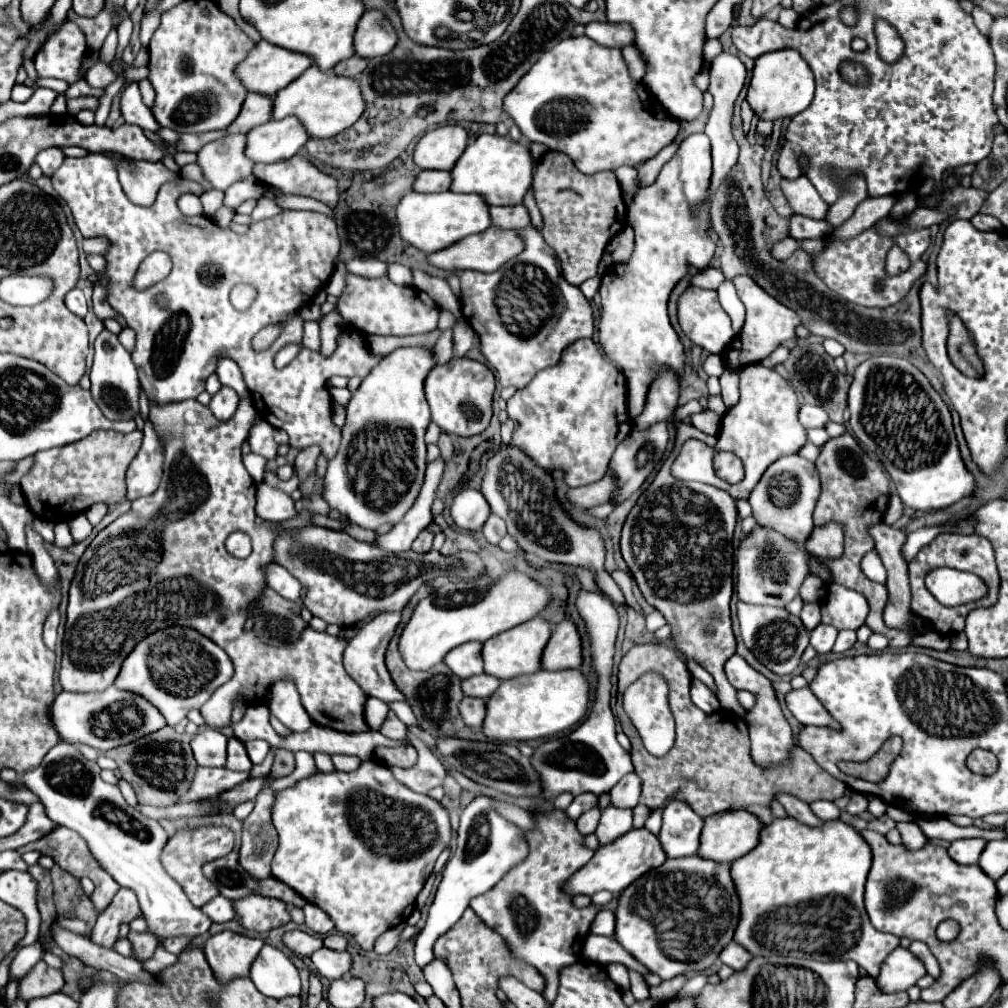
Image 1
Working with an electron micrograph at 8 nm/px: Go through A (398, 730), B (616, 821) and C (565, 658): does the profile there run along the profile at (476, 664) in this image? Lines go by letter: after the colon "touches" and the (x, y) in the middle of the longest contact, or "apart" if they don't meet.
A: apart
B: apart
C: apart

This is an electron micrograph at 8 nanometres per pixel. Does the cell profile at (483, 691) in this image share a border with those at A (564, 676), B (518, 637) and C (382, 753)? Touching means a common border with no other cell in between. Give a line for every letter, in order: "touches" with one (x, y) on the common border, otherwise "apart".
A: touches (495, 690)
B: touches (492, 676)
C: apart

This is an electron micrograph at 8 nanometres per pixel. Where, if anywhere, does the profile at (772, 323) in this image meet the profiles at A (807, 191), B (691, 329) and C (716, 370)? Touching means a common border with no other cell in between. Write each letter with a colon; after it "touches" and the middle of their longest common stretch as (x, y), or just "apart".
A: apart
B: touches (729, 344)
C: touches (723, 362)

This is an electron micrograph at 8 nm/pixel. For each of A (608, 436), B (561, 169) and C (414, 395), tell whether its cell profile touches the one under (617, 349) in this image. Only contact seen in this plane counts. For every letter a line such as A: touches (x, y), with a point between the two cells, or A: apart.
A: touches (622, 374)
B: touches (625, 215)
C: apart

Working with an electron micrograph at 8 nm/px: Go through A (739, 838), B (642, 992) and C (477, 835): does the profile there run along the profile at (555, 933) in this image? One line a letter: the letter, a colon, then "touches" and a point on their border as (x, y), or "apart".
A: apart
B: apart
C: touches (507, 870)

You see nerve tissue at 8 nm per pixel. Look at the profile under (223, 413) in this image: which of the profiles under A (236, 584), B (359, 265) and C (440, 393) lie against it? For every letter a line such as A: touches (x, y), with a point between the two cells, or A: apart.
A: touches (218, 418)
B: apart
C: apart

